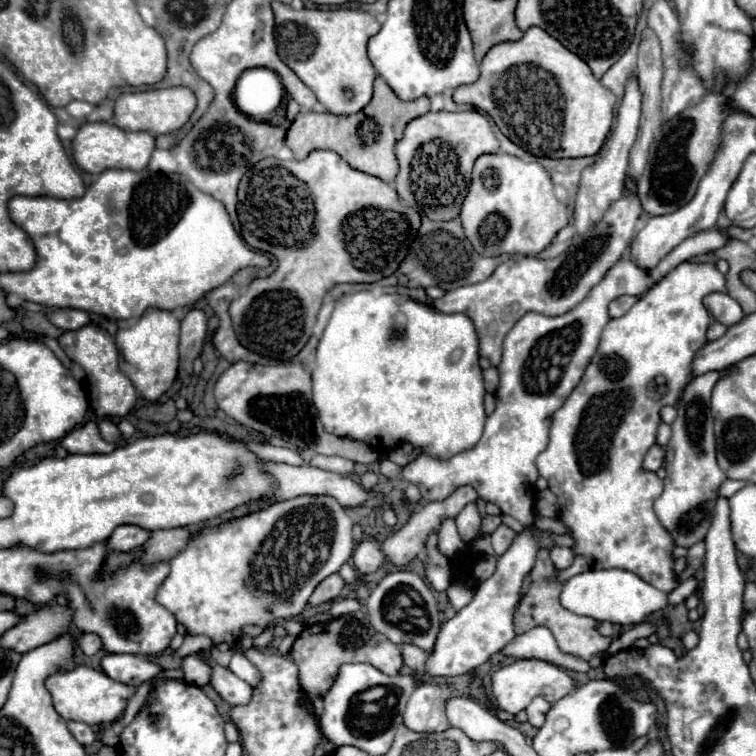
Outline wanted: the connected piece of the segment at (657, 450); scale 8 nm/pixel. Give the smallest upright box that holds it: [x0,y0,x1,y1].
[644,443,666,471]

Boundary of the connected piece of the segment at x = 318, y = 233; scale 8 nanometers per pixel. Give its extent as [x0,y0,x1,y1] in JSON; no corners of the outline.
[230,97,420,361]

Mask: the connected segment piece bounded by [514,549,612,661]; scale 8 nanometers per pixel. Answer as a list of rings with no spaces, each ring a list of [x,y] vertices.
[[[540,549],[538,555],[536,555],[536,565],[532,567],[532,573],[530,573],[530,587],[528,587],[528,593],[522,597],[522,603],[514,615],[514,629],[516,629],[516,635],[522,635],[538,625],[544,625],[552,631],[560,651],[564,653],[570,653],[570,655],[576,655],[576,657],[582,657],[582,659],[590,659],[592,655],[600,653],[600,651],[606,651],[612,643],[610,637],[602,637],[598,633],[598,621],[596,619],[590,619],[590,617],[580,617],[580,615],[574,615],[570,611],[566,611],[560,601],[558,601],[558,595],[560,595],[560,587],[564,587],[562,581],[550,581],[552,575],[556,573],[556,567],[552,567],[552,561],[550,561],[550,555],[548,555],[548,549]]]

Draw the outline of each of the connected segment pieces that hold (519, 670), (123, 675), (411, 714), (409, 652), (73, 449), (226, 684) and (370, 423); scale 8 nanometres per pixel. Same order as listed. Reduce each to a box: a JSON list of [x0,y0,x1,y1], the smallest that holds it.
[[492,659,576,715],[102,655,164,687],[404,685,452,733],[402,645,428,673],[56,421,118,453],[206,659,252,707],[312,291,486,459]]

